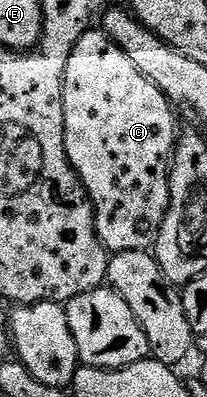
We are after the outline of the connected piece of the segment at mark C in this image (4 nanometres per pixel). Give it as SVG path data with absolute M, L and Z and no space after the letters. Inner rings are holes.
M89 30L73 46L69 66L65 66L63 105L65 150L71 169L79 176L91 199L95 229L103 247L111 254L129 250L148 251L159 236L159 227L163 225L171 201L169 178L171 155L175 153L177 143L176 109L165 93L153 86L153 82L149 82L137 66L133 66L129 54L125 54L125 50L114 44L102 30Z

